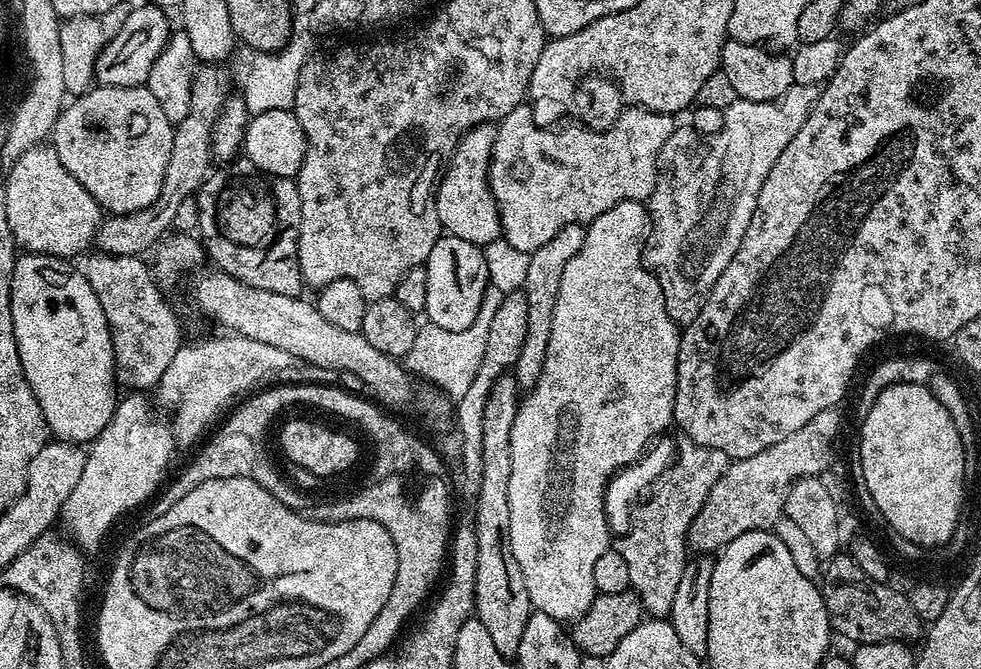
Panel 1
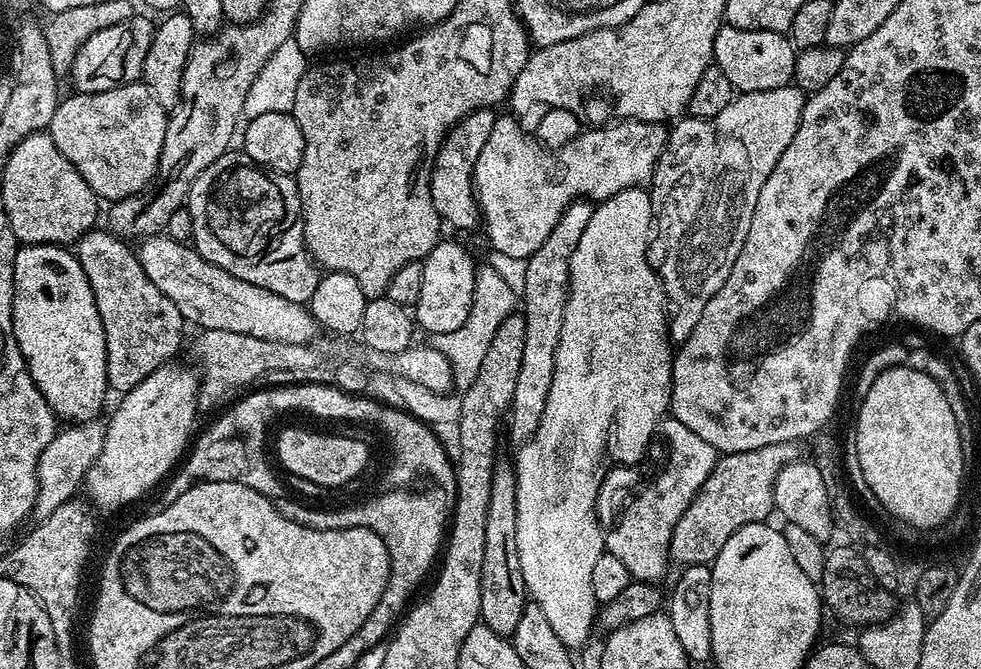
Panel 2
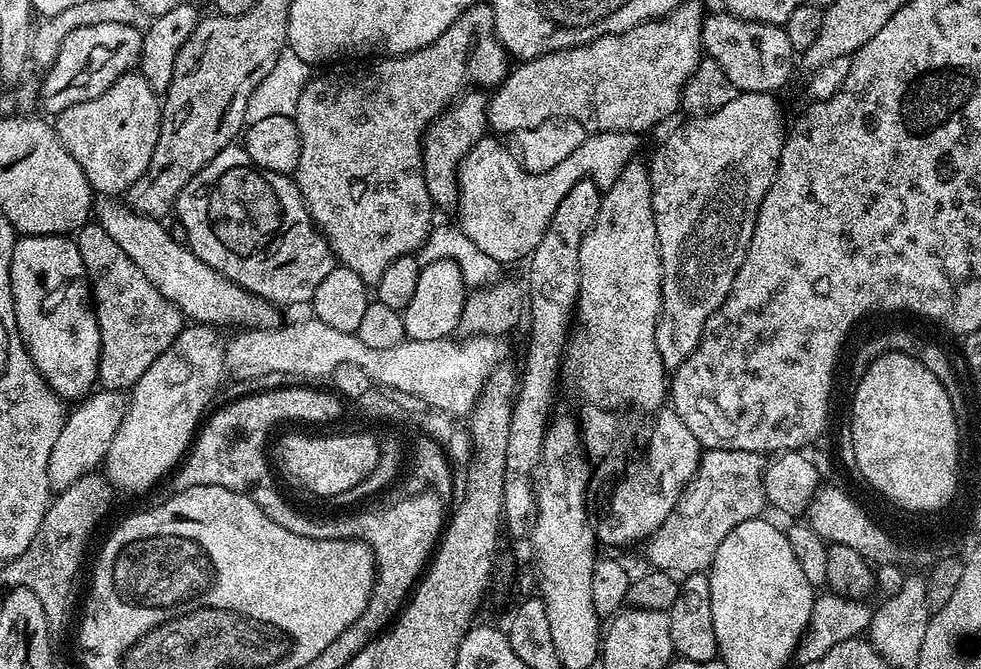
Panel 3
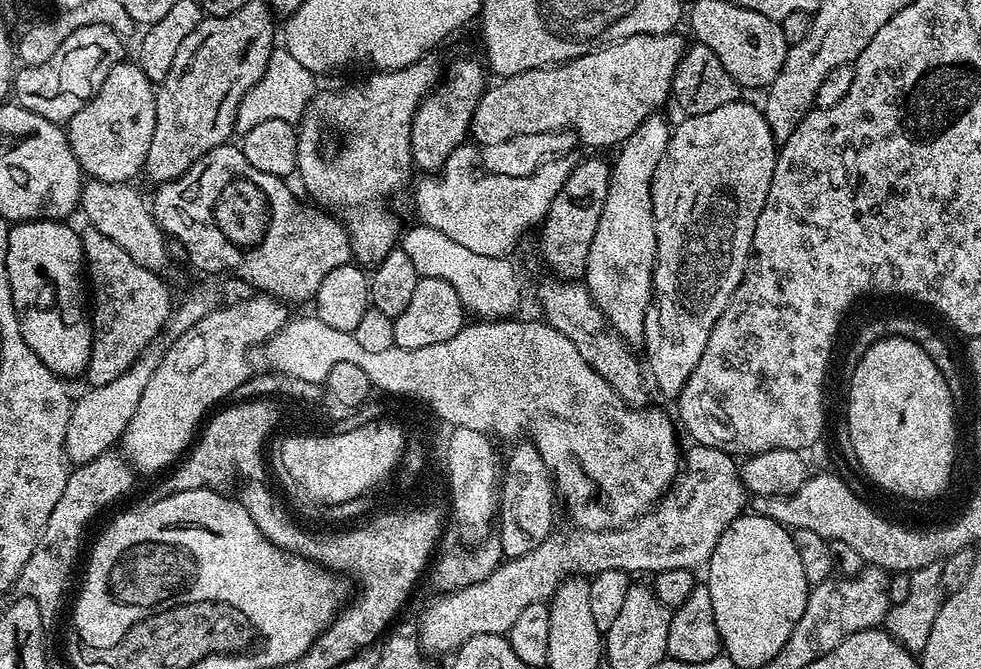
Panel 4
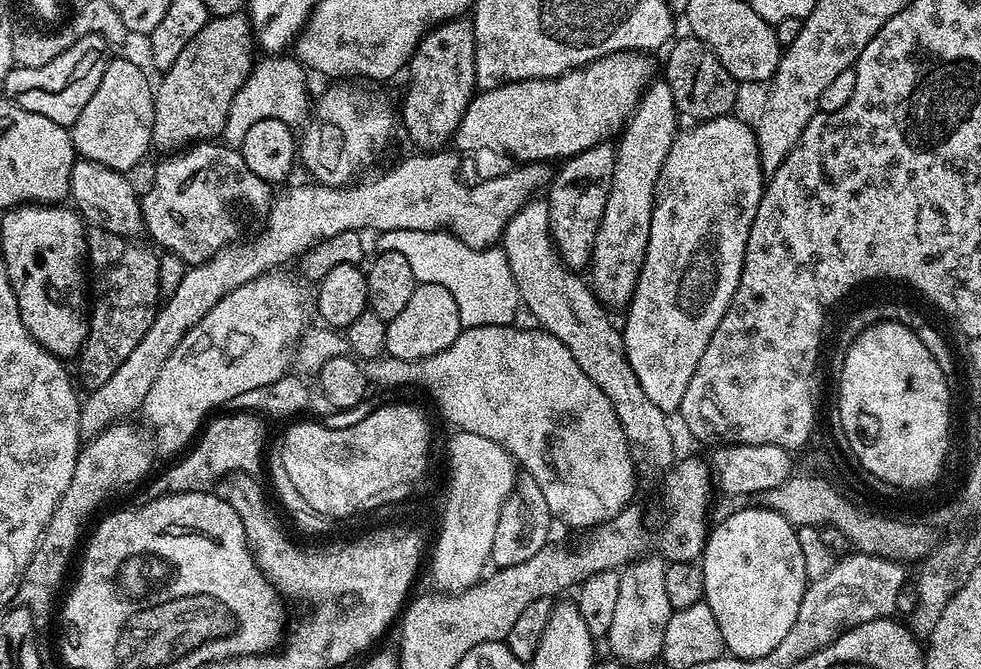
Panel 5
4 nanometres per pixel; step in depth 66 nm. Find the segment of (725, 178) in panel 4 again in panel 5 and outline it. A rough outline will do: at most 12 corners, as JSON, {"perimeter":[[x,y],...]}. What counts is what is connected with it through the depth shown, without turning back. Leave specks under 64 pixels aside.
{"perimeter":[[736,114],[677,135],[622,323],[679,409],[738,290],[766,173]]}

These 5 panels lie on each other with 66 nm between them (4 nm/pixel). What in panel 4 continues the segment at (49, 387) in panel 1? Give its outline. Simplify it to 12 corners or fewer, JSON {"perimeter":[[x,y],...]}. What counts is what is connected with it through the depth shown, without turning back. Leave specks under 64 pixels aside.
{"perimeter":[[9,227],[19,339],[61,378],[92,349],[80,232]]}

